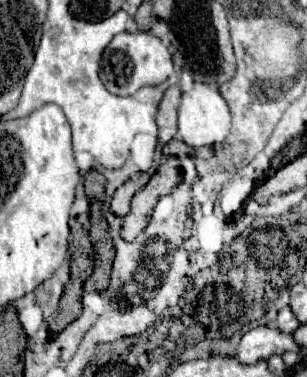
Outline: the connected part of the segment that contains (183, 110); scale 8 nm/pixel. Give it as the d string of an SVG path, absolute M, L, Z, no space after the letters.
M196 82L190 92L182 94L182 102L178 106L178 134L188 146L214 146L216 142L224 142L230 134L230 112L222 94L208 86Z

